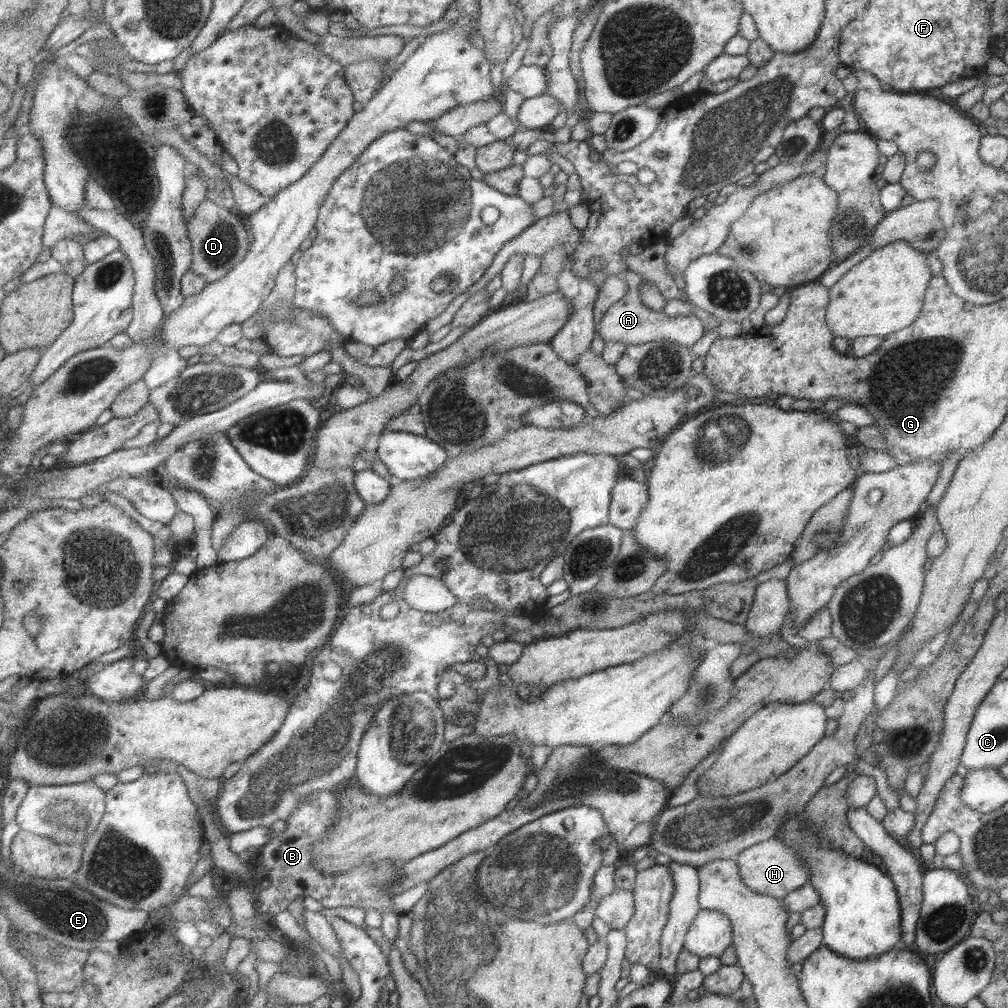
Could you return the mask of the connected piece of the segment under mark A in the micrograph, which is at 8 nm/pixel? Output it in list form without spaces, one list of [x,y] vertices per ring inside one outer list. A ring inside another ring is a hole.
[[[627,269],[624,280],[627,284],[626,294],[605,310],[605,314],[593,328],[595,334],[599,335],[605,343],[622,341],[626,346],[632,346],[652,342],[652,340],[667,340],[689,348],[702,337],[704,324],[700,318],[696,318],[691,313],[679,316],[667,316],[663,311],[653,313],[642,304],[638,296],[638,286],[642,281],[640,275]]]

